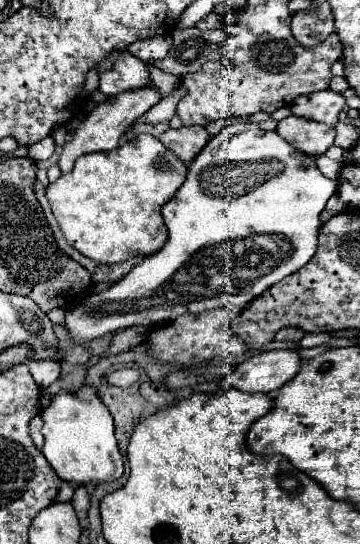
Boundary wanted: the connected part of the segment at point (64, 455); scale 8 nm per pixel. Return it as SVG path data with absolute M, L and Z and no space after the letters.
M83 386L77 394L59 392L51 406L41 412L41 416L45 420L41 428L45 438L41 452L61 480L77 488L113 482L111 478L123 476L123 456L117 448L113 418L107 412L107 406L99 400L95 388Z

